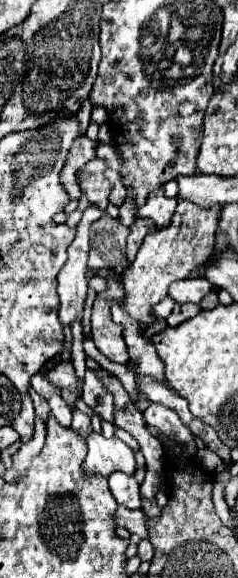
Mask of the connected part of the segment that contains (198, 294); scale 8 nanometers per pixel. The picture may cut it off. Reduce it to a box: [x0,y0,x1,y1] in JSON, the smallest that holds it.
[168,279,211,304]

